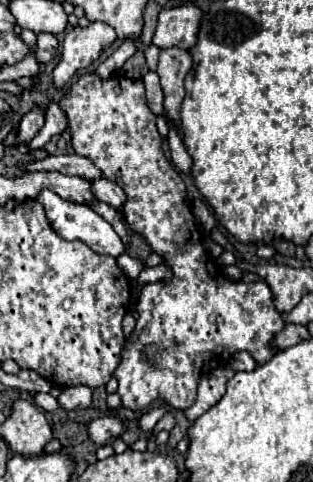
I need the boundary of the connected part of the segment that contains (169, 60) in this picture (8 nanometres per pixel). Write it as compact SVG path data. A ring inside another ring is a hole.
M183 48L161 50L157 74L161 78L161 88L165 94L163 106L165 106L165 114L177 124L177 130L179 130L179 108L185 96L183 80L191 68L193 68L193 60L187 50Z

